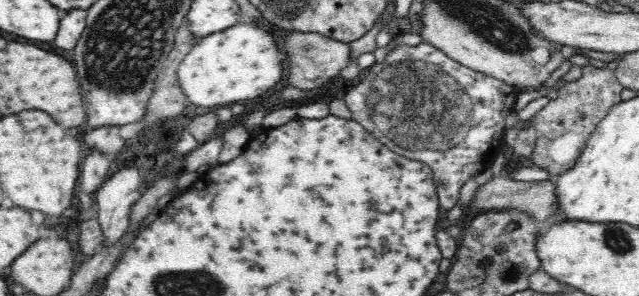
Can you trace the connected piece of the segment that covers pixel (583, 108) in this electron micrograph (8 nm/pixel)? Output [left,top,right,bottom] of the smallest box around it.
[523,63,623,178]

